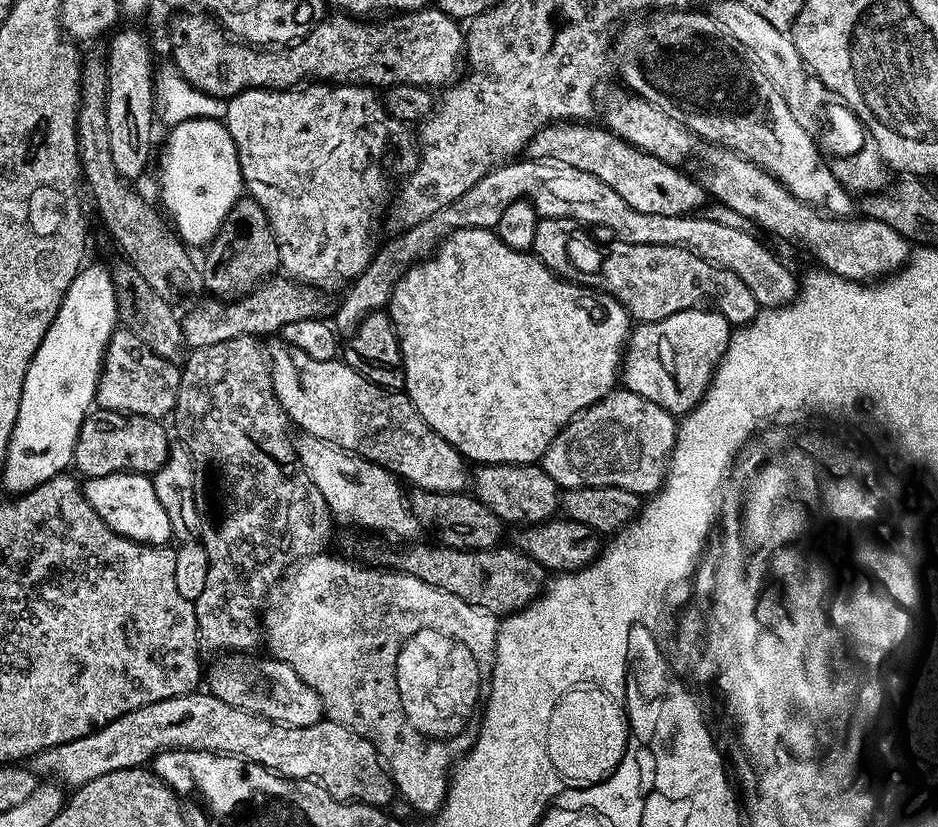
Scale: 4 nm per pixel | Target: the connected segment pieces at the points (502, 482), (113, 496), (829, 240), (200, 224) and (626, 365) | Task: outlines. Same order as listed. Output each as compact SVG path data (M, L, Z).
M537 463L477 465L473 469L470 484L476 499L506 524L538 524L551 519L560 506L559 485Z
M115 472L105 476L89 476L83 481L84 496L94 506L98 518L118 534L139 544L164 546L173 539L170 518L154 494L152 476L143 472Z
M712 146L708 152L708 173L702 176L707 195L725 204L730 210L752 221L757 229L765 228L784 240L793 240L810 252L815 263L826 272L833 272L847 280L875 282L900 271L908 262L909 241L886 222L860 220L831 220L823 216L819 207L804 204L790 194L780 181L774 179L754 162L742 158L728 148Z
M184 118L181 124L176 124L168 132L168 137L164 140L164 149L159 149L158 160L160 156L160 200L164 203L163 211L169 212L172 215L172 220L176 223L174 228L175 235L179 236L185 245L191 246L193 249L203 249L205 246L212 243L212 239L218 234L218 230L222 226L222 222L226 218L226 214L230 214L230 210L242 198L242 193L245 191L244 179L240 173L240 163L238 162L238 150L234 146L234 138L230 138L228 133L227 123L219 120L198 120L195 118Z
M704 306L687 308L670 318L646 320L631 329L622 357L622 384L677 418L696 408L712 384L712 375L734 331L725 316Z

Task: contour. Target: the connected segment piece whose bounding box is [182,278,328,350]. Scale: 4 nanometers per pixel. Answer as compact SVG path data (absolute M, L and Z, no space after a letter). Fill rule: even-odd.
M269 278L252 289L247 296L225 303L219 298L204 298L197 308L192 308L182 316L184 343L189 349L210 346L212 343L226 342L239 336L268 338L279 333L290 322L302 318L320 318L325 315L328 304L320 300L317 289L291 278Z

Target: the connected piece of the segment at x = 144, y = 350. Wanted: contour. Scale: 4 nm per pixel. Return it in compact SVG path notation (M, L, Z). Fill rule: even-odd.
M120 326L113 332L104 351L95 407L111 412L129 412L131 416L171 417L176 411L179 385L180 368L173 361L152 353L137 335Z

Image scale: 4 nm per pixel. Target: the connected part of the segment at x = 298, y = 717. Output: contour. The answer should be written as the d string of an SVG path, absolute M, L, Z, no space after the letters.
M224 654L221 660L216 660L212 665L206 668L206 688L213 696L222 698L222 702L230 702L230 706L238 706L247 712L253 712L255 716L265 716L267 720L277 721L285 726L314 726L324 716L324 707L318 698L318 694L310 686L306 686L306 682L302 682L302 678L298 678L298 674L294 674L294 670L290 670L290 666L286 666L286 662L275 658L267 658L268 660L259 660L256 654Z

